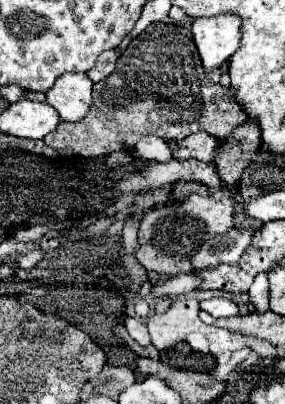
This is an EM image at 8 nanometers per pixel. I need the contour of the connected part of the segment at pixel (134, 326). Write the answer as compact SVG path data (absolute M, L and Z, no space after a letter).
M127 317L125 319L125 329L129 331L129 335L139 343L139 345L149 345L151 343L151 337L149 337L149 331L147 331L147 325L135 317Z

